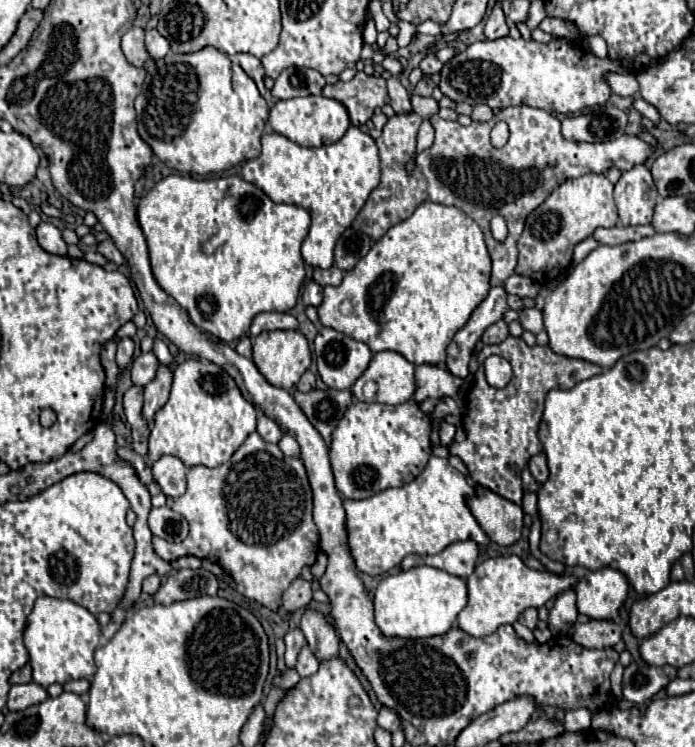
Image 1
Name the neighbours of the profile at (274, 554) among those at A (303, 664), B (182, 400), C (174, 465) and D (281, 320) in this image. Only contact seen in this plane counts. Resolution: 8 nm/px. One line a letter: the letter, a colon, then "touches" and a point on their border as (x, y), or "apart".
A: apart
B: touches (224, 461)
C: touches (185, 488)
D: apart

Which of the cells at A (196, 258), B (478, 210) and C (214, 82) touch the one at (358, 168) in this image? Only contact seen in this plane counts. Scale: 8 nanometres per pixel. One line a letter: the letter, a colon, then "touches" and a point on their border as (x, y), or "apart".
A: touches (285, 203)
B: touches (375, 186)
C: touches (260, 149)

